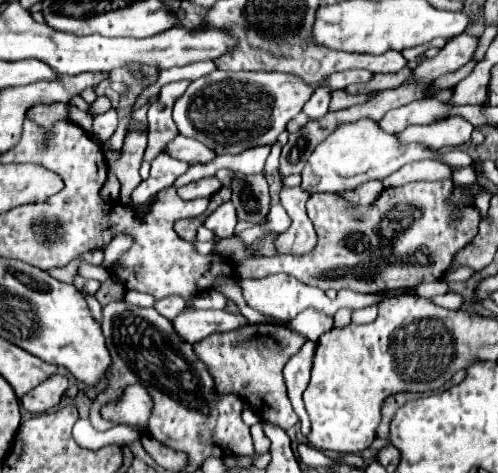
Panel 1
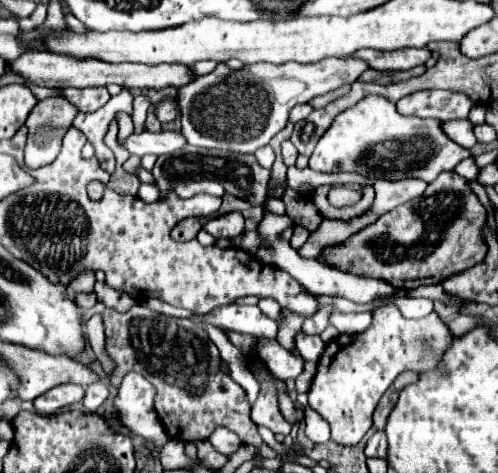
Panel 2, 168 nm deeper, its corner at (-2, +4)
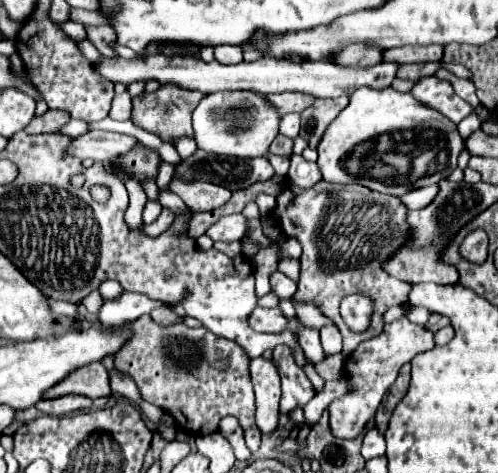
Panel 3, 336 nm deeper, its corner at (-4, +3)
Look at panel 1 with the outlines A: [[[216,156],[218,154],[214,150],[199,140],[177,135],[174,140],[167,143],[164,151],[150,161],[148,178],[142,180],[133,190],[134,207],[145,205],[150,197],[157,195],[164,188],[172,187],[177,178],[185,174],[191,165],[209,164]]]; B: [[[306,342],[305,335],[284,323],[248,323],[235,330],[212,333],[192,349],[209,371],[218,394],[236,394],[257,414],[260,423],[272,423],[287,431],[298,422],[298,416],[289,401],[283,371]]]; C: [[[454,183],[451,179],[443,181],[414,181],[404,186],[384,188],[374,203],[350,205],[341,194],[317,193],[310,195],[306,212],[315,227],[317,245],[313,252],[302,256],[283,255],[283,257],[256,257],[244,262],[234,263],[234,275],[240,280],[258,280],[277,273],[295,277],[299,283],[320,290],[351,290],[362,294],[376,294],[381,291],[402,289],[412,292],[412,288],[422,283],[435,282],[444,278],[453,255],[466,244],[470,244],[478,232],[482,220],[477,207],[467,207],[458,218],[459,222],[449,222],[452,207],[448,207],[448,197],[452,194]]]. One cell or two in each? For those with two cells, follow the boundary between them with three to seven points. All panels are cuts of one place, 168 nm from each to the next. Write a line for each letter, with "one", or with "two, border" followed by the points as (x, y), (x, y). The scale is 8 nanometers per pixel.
A: two, border (163, 151), (177, 159), (186, 161), (190, 165)
B: one
C: one

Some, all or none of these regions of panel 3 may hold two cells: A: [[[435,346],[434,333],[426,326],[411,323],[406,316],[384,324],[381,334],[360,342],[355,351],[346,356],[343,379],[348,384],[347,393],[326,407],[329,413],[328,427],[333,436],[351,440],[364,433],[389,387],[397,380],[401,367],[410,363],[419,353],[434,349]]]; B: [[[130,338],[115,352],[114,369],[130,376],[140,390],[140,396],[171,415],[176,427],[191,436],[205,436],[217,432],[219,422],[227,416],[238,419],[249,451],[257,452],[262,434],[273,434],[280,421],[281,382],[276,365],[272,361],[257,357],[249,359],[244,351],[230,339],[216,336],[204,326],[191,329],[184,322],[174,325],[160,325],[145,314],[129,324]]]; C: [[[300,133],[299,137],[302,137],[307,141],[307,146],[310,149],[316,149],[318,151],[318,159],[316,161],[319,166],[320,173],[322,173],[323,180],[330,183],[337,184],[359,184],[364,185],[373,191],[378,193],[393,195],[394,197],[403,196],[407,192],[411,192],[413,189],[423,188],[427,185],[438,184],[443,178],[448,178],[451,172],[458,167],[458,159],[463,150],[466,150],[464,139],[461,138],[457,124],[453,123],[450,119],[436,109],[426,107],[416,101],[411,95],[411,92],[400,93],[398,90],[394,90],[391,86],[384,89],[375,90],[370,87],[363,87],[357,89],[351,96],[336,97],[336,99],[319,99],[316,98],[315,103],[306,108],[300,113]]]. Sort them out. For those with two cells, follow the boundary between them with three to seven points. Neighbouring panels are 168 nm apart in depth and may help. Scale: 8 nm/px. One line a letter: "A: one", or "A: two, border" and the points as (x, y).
A: one
B: two, border (250, 359), (248, 362), (248, 373), (255, 398), (254, 420), (261, 434)
C: two, border (350, 96), (346, 105), (324, 130), (316, 148)

